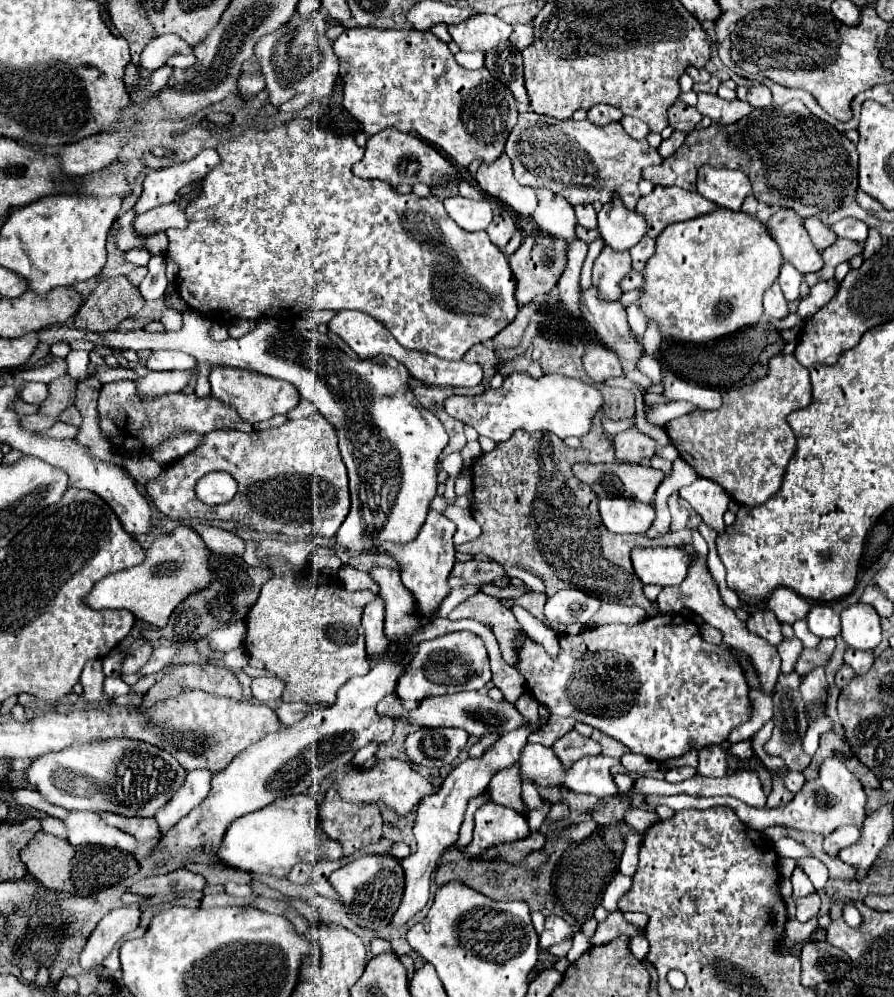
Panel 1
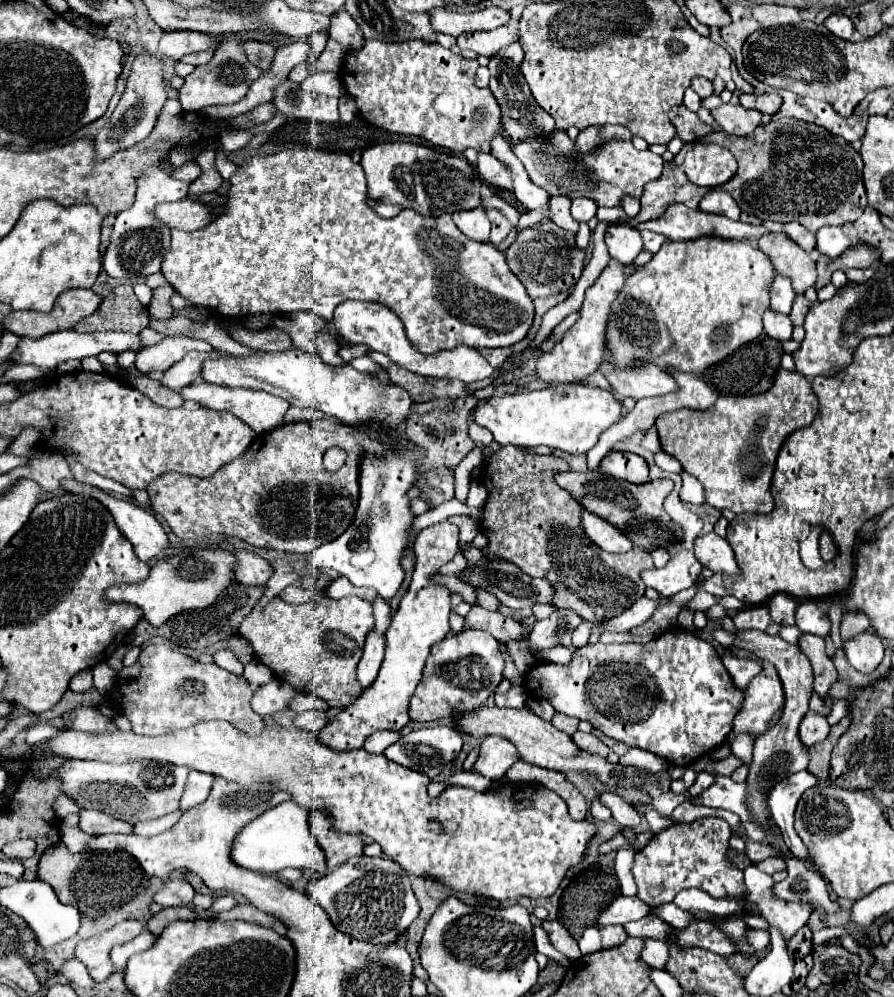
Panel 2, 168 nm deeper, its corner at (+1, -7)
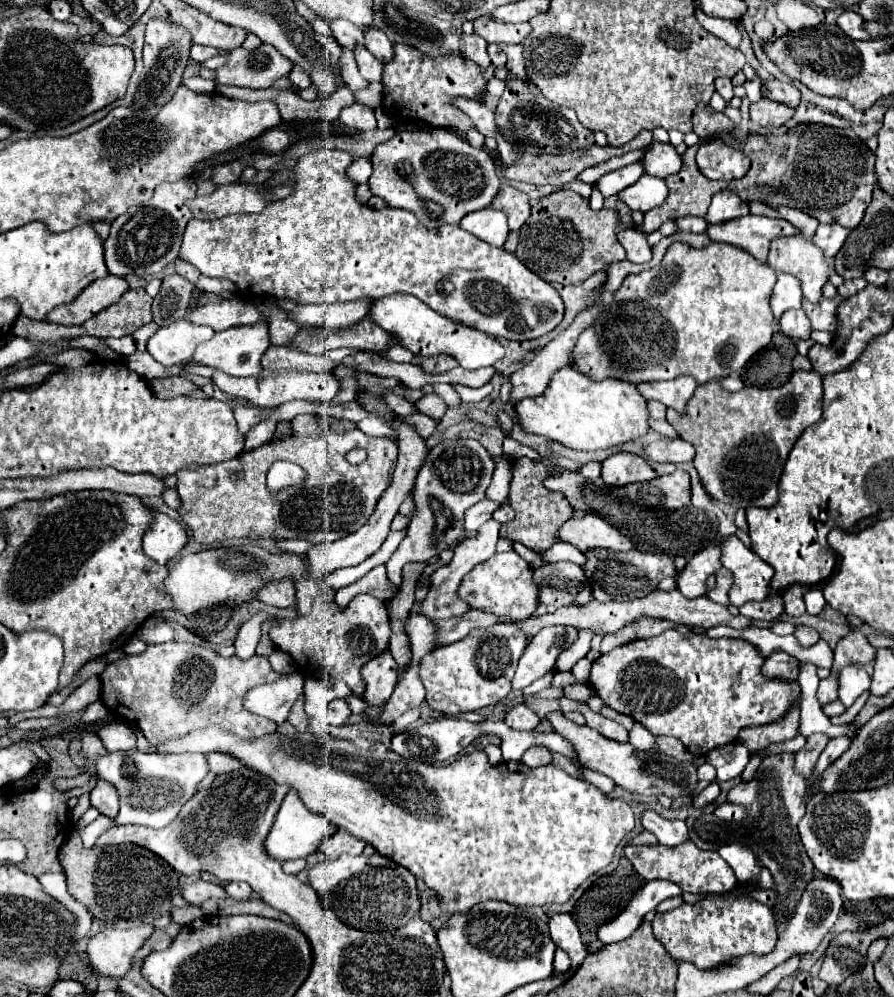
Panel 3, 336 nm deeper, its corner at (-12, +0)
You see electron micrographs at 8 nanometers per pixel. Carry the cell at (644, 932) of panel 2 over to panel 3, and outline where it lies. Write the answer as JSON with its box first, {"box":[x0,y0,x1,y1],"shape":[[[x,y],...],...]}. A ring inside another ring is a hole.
{"box":[653,865,777,969],"shape":[[[759,865],[759,875],[727,893],[709,893],[695,905],[681,905],[673,911],[657,913],[653,919],[653,937],[661,941],[673,961],[693,963],[697,969],[717,969],[735,957],[755,953],[771,953],[777,943],[775,915],[767,905],[751,897],[753,889],[771,889],[771,873]]]}

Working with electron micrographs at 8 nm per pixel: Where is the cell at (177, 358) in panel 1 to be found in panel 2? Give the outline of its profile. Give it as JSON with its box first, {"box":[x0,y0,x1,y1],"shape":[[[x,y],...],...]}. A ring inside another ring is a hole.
{"box":[136,336,215,374],"shape":[[[168,336],[156,346],[148,346],[146,350],[136,354],[136,368],[142,374],[148,374],[152,370],[166,372],[170,366],[180,362],[184,354],[189,351],[212,352],[215,350],[206,341],[182,337]]]}

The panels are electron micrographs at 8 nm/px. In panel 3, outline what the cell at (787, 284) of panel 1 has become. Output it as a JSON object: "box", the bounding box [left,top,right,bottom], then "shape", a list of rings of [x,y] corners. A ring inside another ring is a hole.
{"box":[771,273,803,321],"shape":[[[779,273],[771,295],[771,311],[775,321],[789,309],[801,309],[801,299],[803,295],[801,295],[799,279],[787,273]]]}

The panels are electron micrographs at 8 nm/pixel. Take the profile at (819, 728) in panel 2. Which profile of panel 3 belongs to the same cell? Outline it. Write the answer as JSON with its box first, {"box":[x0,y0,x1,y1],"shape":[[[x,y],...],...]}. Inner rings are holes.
{"box":[795,735,827,785],"shape":[[[811,735],[807,739],[807,745],[795,753],[795,771],[805,779],[805,783],[809,785],[811,783],[811,777],[813,777],[813,769],[815,769],[815,763],[823,751],[823,747],[827,745],[827,737],[825,735]]]}

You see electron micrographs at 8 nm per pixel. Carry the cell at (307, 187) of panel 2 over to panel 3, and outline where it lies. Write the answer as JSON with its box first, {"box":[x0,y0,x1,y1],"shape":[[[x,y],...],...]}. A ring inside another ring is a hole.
{"box":[179,149,565,341],"shape":[[[319,149],[313,151],[309,155],[303,155],[297,165],[293,167],[293,181],[289,181],[293,185],[293,193],[281,201],[273,201],[269,203],[263,213],[253,213],[253,215],[241,215],[241,217],[221,217],[221,219],[213,219],[213,221],[203,221],[203,219],[191,219],[187,223],[185,235],[183,235],[183,243],[181,243],[181,253],[179,257],[191,265],[195,265],[203,275],[207,277],[221,277],[221,279],[229,279],[237,285],[239,293],[247,299],[255,299],[261,295],[271,295],[277,299],[293,299],[297,303],[333,303],[333,301],[353,301],[353,299],[361,299],[361,297],[369,297],[369,299],[379,299],[391,293],[409,293],[415,295],[417,299],[421,299],[423,303],[427,303],[431,309],[439,311],[441,315],[453,319],[453,321],[461,321],[463,325],[471,325],[475,329],[487,331],[489,335],[495,337],[503,337],[503,339],[511,339],[511,341],[527,341],[527,339],[537,339],[549,331],[553,331],[565,313],[563,307],[563,299],[557,293],[557,289],[543,281],[539,275],[535,275],[533,271],[529,271],[513,253],[505,251],[505,249],[497,249],[491,247],[489,243],[475,239],[475,235],[467,235],[467,231],[463,231],[457,225],[451,227],[441,227],[441,229],[425,229],[415,215],[409,215],[409,211],[403,209],[371,209],[367,205],[361,205],[355,201],[355,183],[345,175],[347,167],[353,163],[353,157],[347,151],[333,151],[333,149]]]}

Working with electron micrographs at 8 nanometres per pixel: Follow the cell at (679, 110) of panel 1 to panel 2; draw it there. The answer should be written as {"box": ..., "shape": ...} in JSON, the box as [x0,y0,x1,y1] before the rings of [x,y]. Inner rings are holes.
{"box":[670,106,712,142],"shape":[[[674,106],[670,110],[670,122],[676,128],[676,136],[686,142],[696,142],[712,132],[710,126],[706,126],[694,112],[690,112],[686,106]]]}

